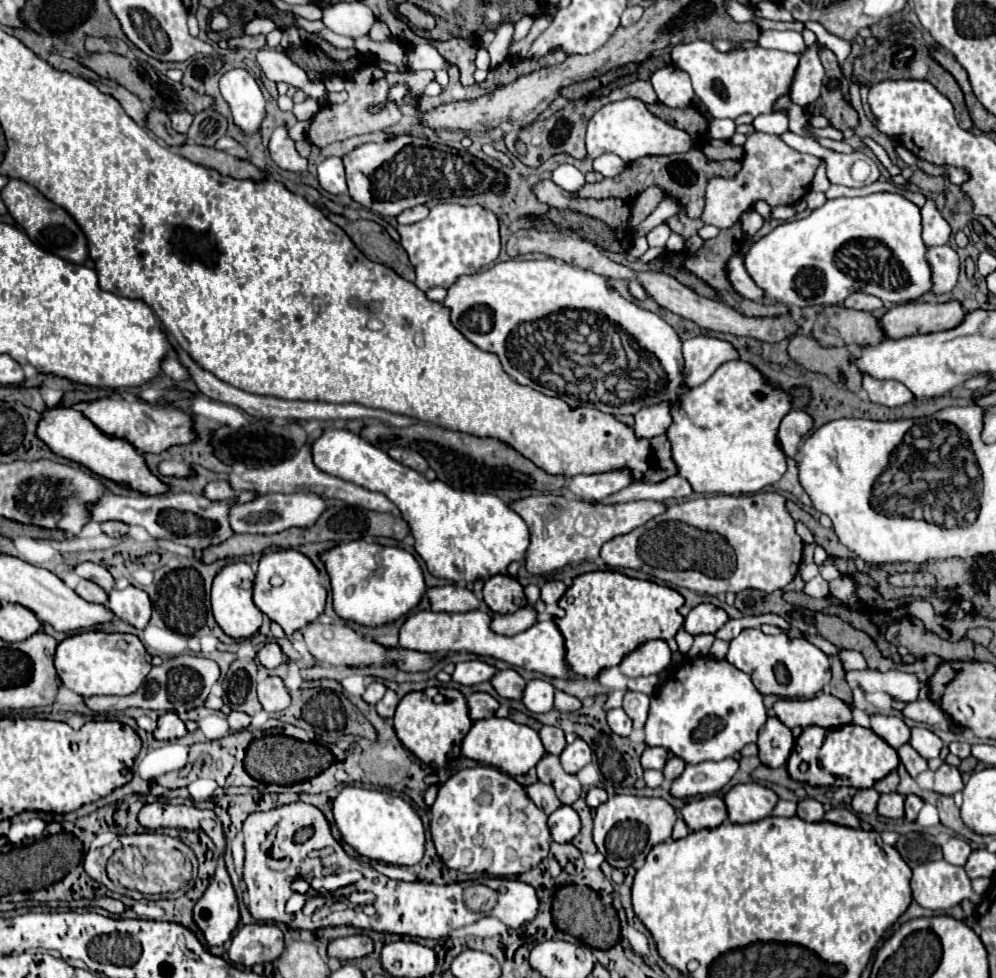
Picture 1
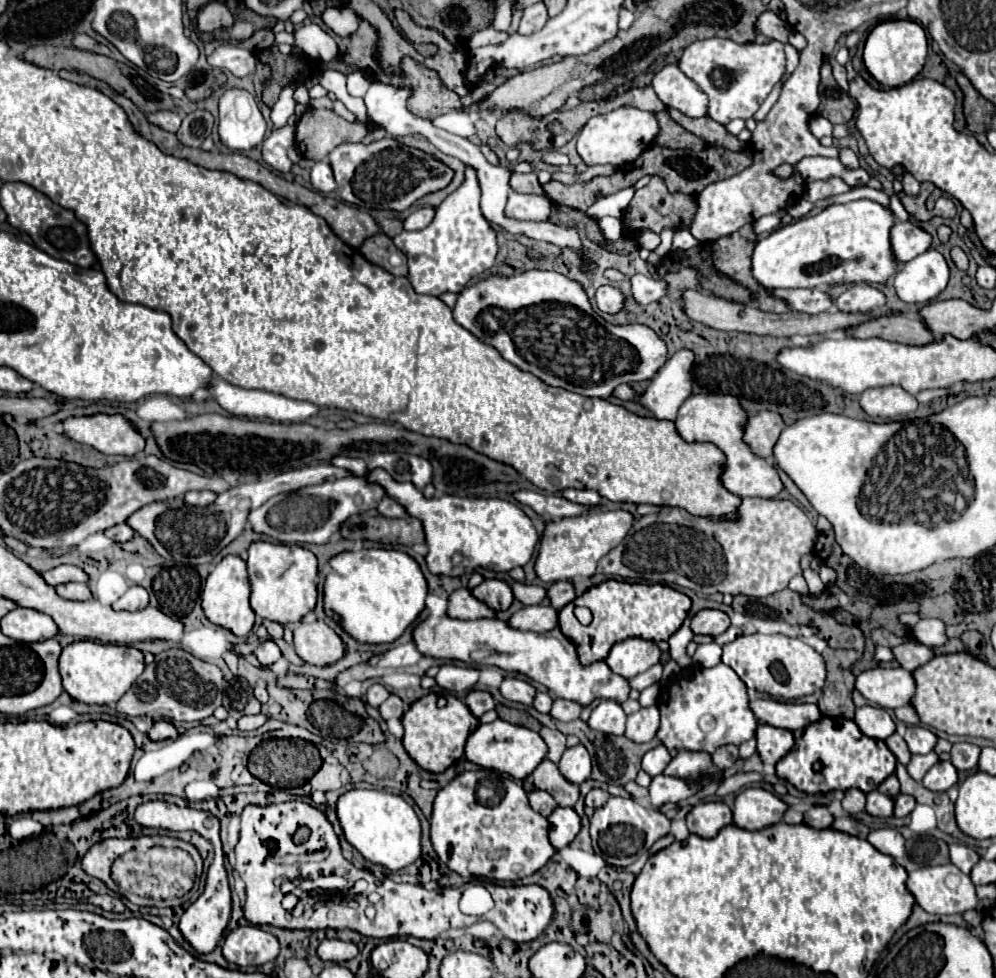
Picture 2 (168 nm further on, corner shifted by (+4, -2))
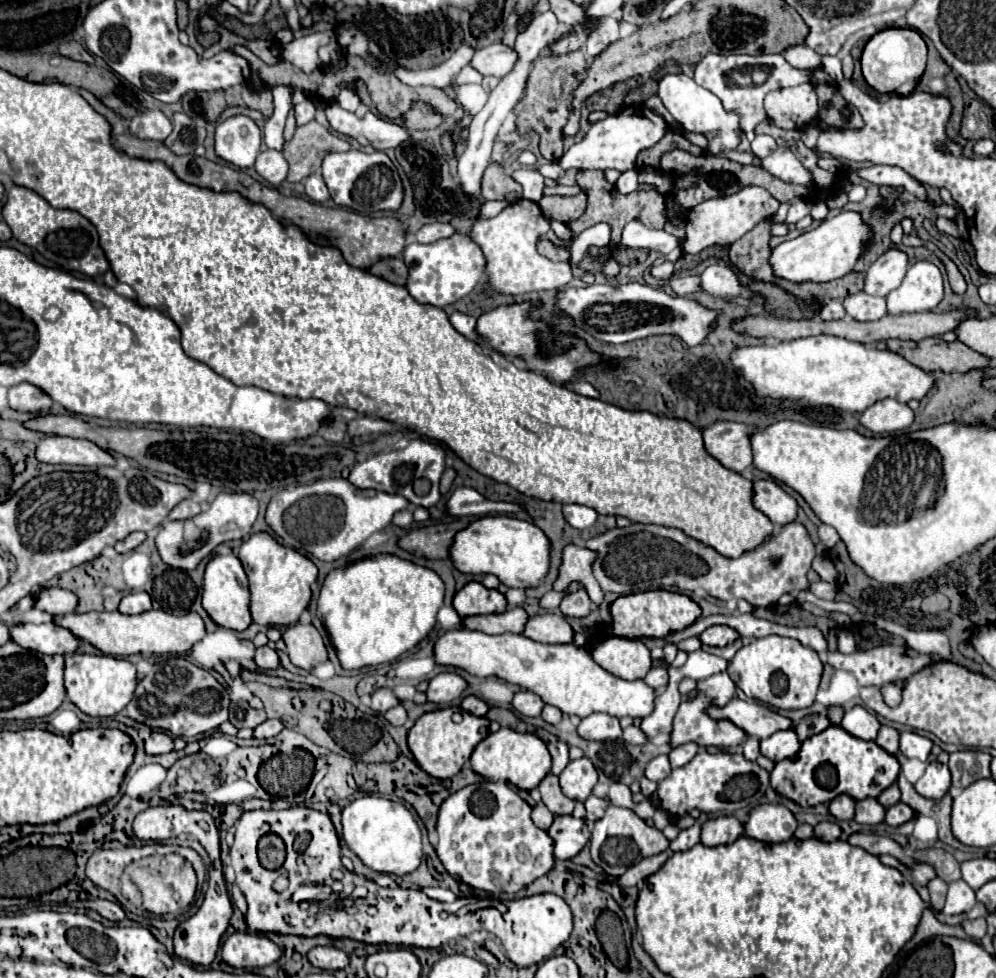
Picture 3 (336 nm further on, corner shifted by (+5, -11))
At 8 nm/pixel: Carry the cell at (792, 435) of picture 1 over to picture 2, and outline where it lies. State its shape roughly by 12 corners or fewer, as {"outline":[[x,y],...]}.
{"outline":[[757,412],[745,428],[751,450],[773,462],[785,430],[779,414]]}

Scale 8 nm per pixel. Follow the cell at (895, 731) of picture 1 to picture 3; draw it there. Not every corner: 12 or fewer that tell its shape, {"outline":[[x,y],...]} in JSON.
{"outline":[[856,705],[848,709],[840,727],[850,735],[874,741],[878,719]]}

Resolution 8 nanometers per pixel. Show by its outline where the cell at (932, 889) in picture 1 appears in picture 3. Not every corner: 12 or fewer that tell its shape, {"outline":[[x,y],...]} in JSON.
{"outline":[[968,883],[948,885],[944,915],[962,915],[976,905]]}

